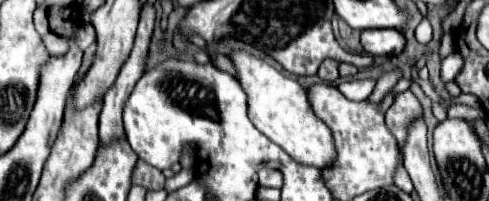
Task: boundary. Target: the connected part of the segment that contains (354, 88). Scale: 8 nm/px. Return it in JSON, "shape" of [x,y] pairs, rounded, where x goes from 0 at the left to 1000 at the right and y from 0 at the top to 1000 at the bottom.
{"shape":[[[718,398],[693,418],[689,438],[706,488],[726,488],[726,507],[738,507],[763,458],[763,428],[767,428],[763,398]]]}

